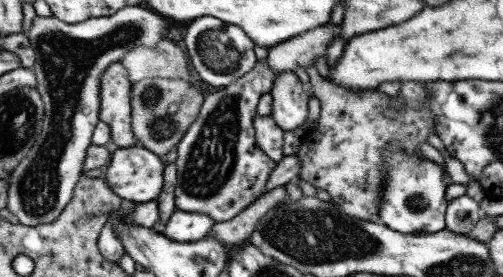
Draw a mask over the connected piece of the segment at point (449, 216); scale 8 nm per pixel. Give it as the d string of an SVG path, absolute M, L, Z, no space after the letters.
M464 194L449 202L445 213L445 228L452 230L452 232L469 233L476 226L476 223L486 216L479 203L467 195Z

